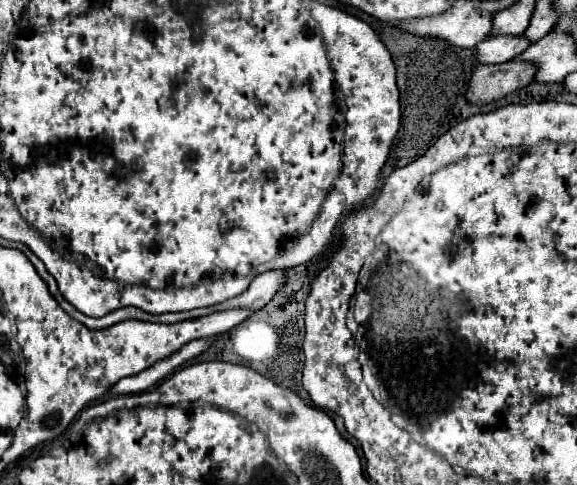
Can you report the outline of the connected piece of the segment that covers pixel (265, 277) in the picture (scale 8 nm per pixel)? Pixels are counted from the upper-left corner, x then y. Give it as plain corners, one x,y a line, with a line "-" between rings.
271,270
271,272
265,272
265,274
259,274
255,276
255,280
251,282
251,286
235,296
235,298
229,298
221,304
215,304
215,306
209,306
209,308
197,308
197,310
191,310
189,316
193,318
199,318
199,316
205,316
205,314
213,314
213,312
221,312
221,310
231,310
231,308
249,308
249,310
259,310
263,308
279,290
279,286
285,282
285,276
281,270

